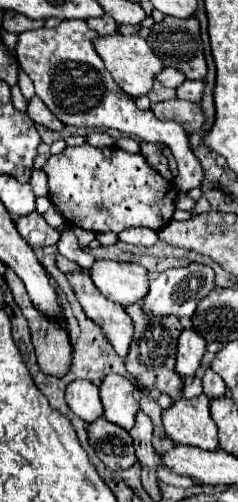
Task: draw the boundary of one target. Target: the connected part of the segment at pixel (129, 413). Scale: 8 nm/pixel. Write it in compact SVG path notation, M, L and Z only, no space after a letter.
M106 375L100 385L100 399L104 405L104 419L120 425L122 429L132 429L136 409L140 409L136 397L136 383L120 377L120 375Z

